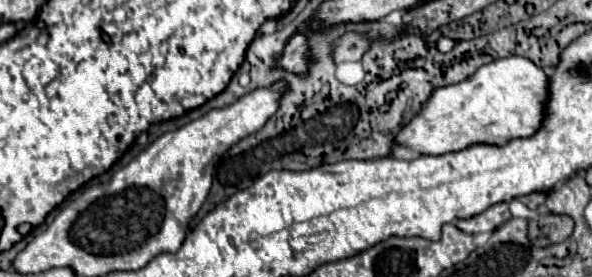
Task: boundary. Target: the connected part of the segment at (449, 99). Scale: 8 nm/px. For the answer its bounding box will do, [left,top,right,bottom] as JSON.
[397,57,549,155]

